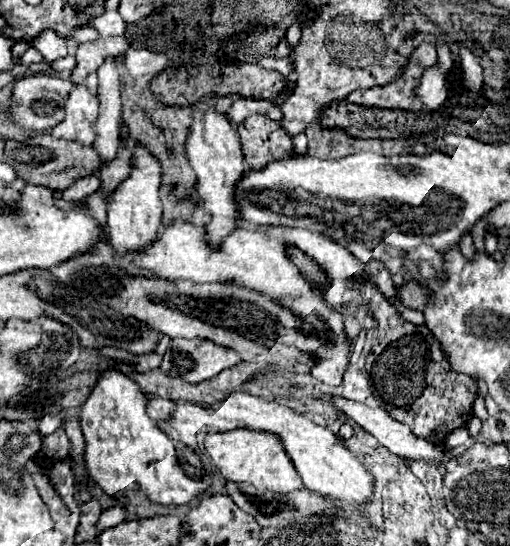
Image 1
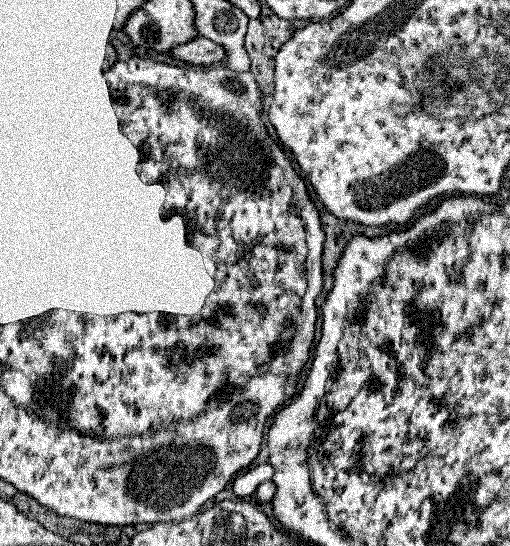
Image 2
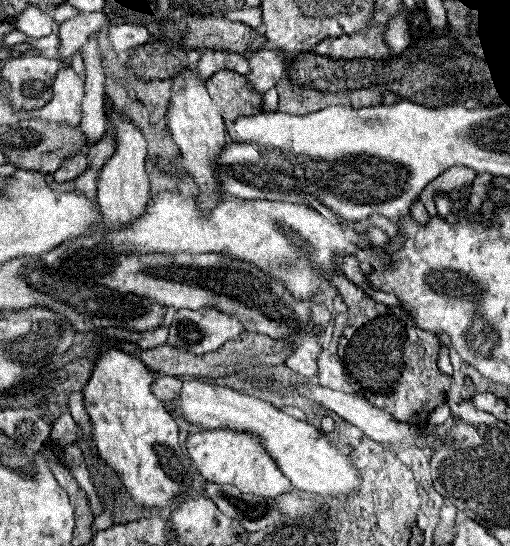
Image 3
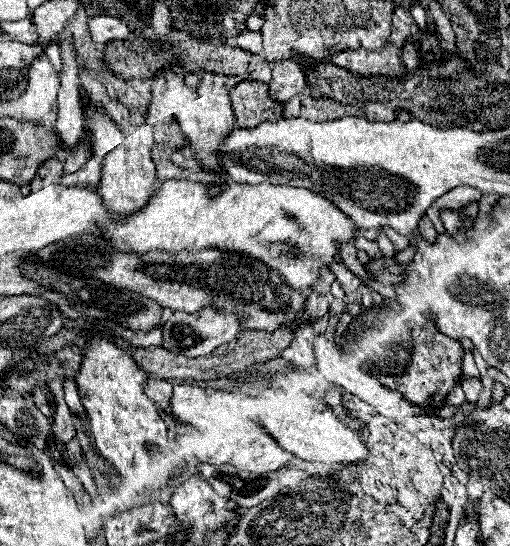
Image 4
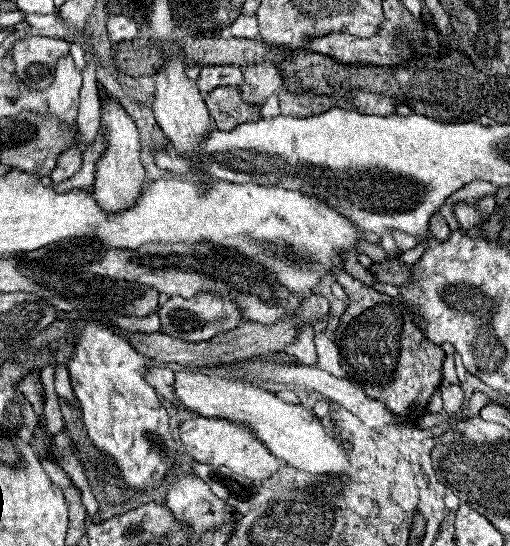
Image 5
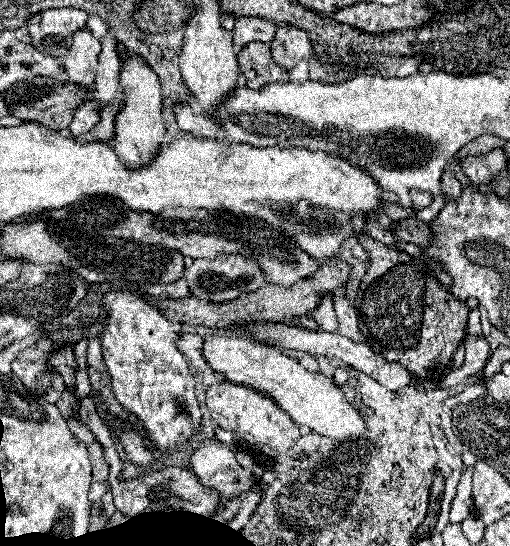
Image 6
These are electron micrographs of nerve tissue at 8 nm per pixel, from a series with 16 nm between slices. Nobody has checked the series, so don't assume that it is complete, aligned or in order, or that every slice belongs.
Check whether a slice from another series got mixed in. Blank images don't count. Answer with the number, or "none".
2

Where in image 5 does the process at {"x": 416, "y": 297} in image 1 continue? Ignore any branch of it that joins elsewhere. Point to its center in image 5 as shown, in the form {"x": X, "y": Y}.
{"x": 391, "y": 271}

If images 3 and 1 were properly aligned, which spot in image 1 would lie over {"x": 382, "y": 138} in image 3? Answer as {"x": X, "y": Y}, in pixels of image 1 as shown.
{"x": 413, "y": 188}

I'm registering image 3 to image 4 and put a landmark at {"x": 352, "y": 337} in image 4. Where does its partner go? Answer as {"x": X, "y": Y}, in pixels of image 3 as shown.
{"x": 354, "y": 349}

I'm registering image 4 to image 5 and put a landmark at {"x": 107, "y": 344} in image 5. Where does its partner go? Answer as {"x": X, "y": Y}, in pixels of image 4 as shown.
{"x": 111, "y": 357}

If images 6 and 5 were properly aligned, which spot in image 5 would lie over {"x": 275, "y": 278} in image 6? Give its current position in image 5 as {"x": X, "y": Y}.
{"x": 254, "y": 316}

